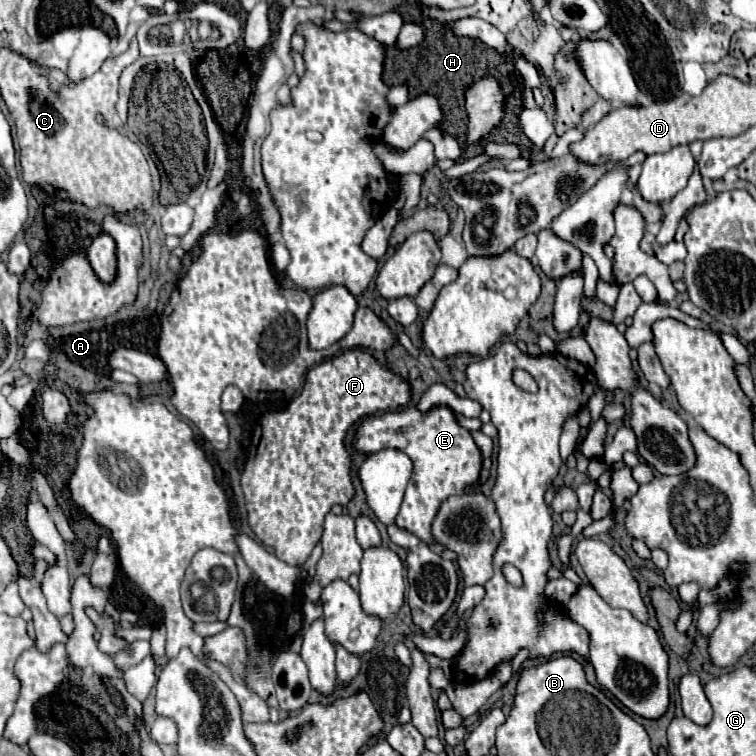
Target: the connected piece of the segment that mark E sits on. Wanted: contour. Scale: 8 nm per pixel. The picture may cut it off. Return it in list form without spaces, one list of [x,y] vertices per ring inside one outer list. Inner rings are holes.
[[[447,405],[433,407],[427,413],[421,413],[417,407],[407,407],[401,411],[367,417],[357,425],[351,445],[361,455],[381,449],[399,449],[411,457],[413,475],[407,483],[401,511],[395,523],[397,527],[413,533],[427,545],[437,543],[431,533],[431,525],[441,503],[451,495],[463,495],[467,487],[475,485],[479,481],[483,465],[481,451],[475,445],[471,433],[457,423],[455,413]]]

